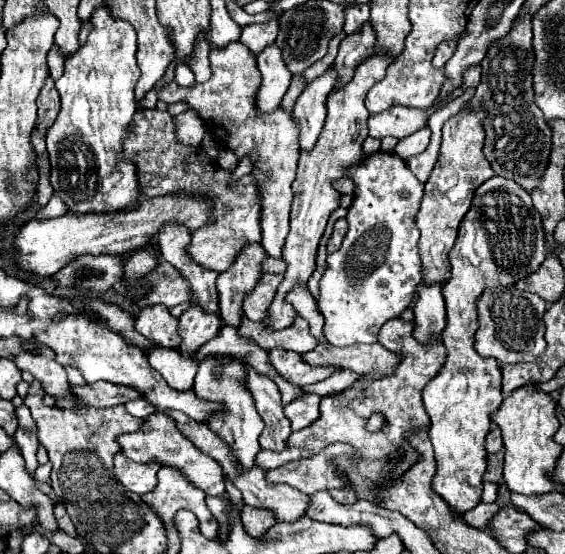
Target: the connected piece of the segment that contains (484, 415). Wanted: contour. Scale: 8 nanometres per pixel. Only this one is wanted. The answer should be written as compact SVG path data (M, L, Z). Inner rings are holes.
M492 177L478 187L472 207L460 223L458 239L450 251L452 277L442 287L448 313L448 325L442 339L448 349L448 359L440 373L422 391L424 409L430 417L428 437L438 465L432 489L448 503L456 517L462 517L462 513L482 501L482 475L488 465L484 439L490 433L494 411L498 411L504 401L498 361L480 357L474 349L474 333L478 329L474 303L486 287L512 285L528 277L546 257L542 217L536 213L530 193L520 189L516 181L504 177Z

